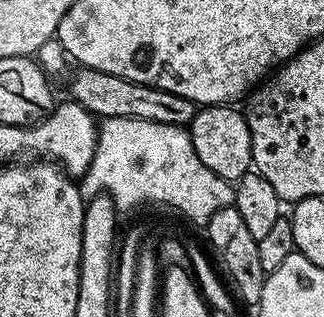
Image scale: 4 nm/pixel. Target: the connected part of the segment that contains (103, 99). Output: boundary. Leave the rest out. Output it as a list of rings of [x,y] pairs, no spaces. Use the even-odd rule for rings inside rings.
[[[79,66],[77,70],[78,72],[70,79],[69,98],[88,109],[99,120],[140,118],[143,121],[163,122],[164,125],[183,128],[194,120],[196,104],[188,101],[188,97],[168,93],[168,89],[156,89],[151,83],[128,81],[112,73],[104,73],[100,69]]]

